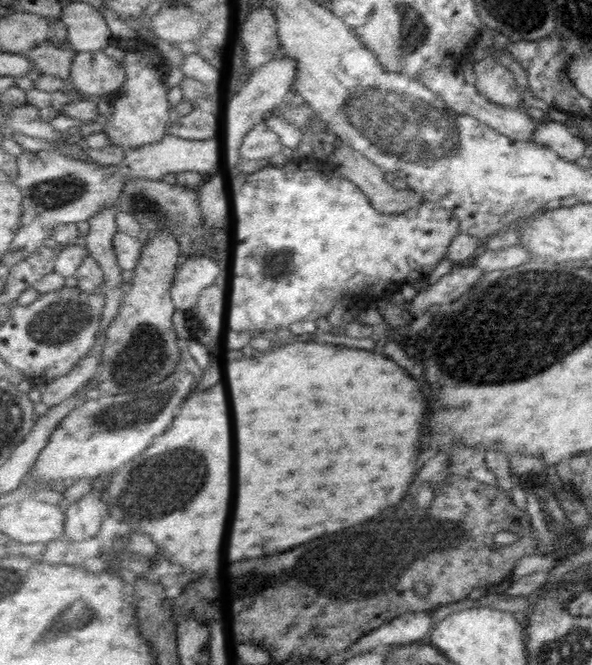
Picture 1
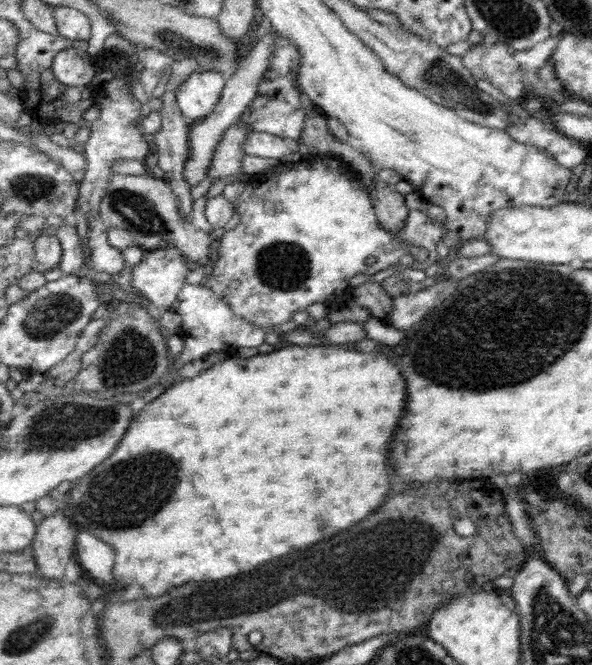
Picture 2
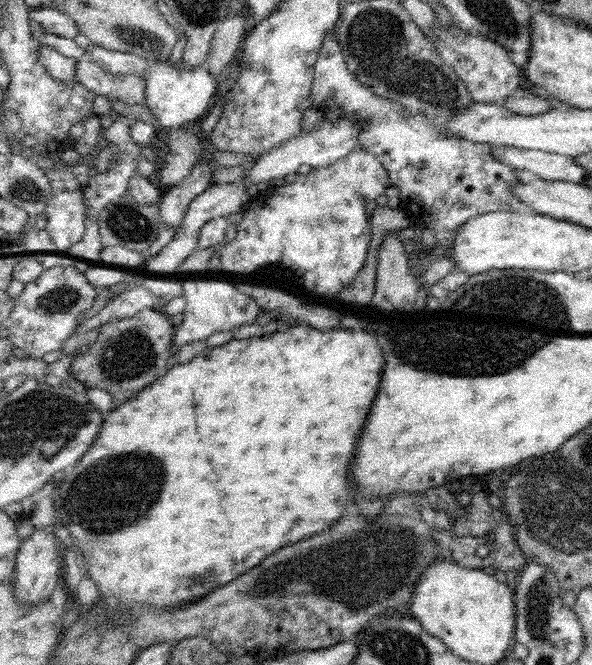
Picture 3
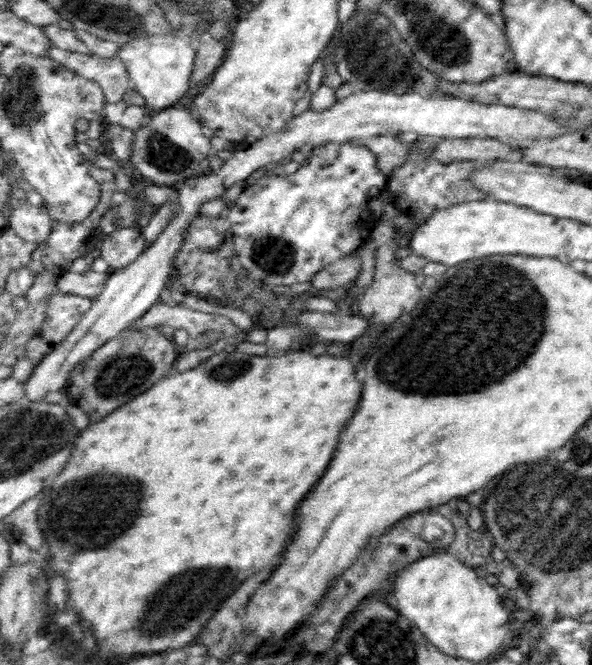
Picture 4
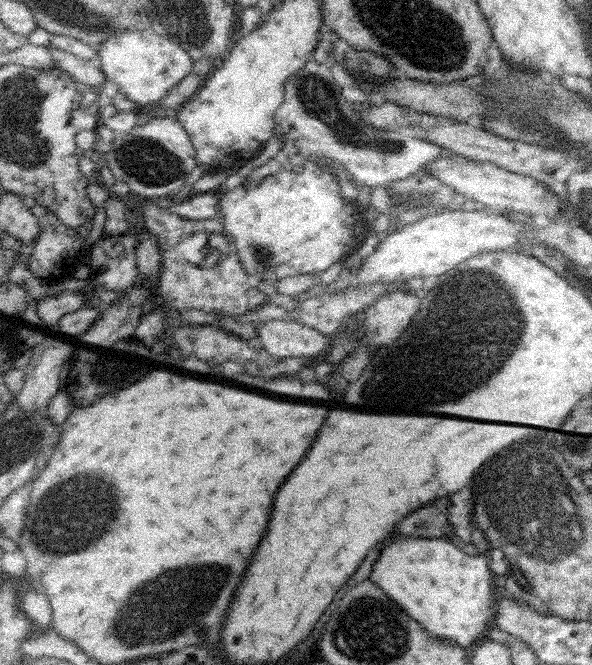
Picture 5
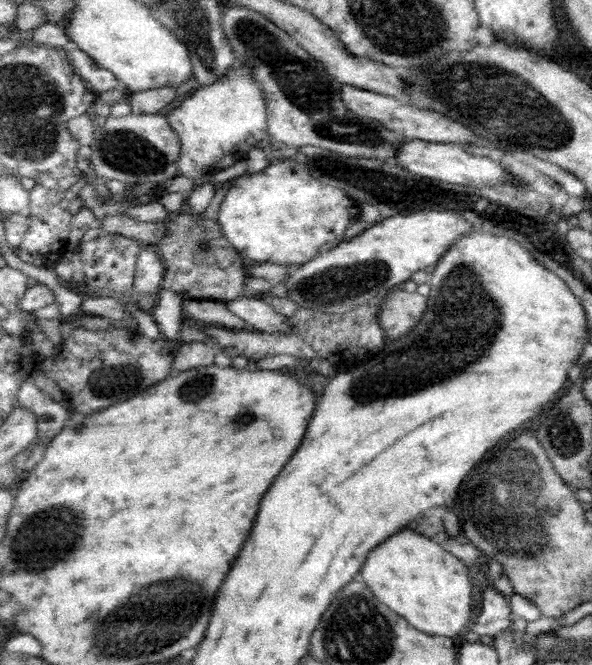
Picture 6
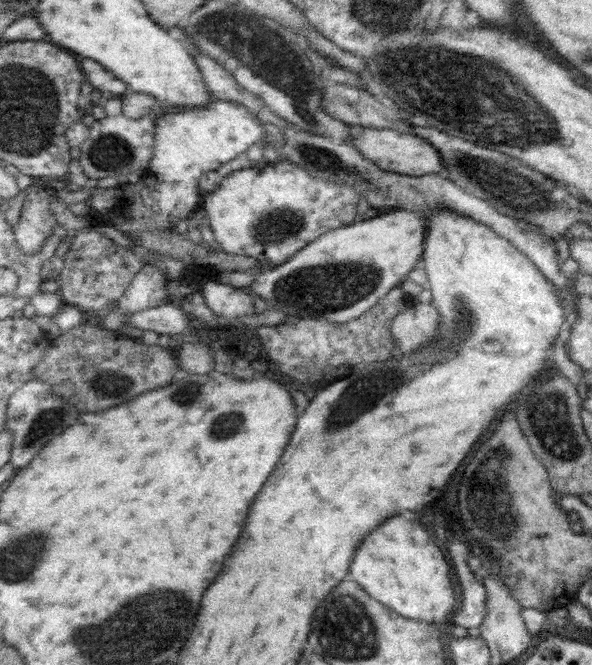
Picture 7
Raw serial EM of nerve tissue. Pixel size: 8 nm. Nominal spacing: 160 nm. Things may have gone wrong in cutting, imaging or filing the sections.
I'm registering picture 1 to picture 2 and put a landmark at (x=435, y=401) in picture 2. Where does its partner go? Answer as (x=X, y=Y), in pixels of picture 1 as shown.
(x=426, y=401)

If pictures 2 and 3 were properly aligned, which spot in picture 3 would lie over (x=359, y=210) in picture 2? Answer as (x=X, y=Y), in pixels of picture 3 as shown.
(x=358, y=225)

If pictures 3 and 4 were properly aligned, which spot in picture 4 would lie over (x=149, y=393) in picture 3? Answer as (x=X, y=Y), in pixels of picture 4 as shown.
(x=148, y=404)

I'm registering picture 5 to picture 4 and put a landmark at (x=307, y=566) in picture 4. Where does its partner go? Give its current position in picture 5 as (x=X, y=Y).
(x=308, y=561)

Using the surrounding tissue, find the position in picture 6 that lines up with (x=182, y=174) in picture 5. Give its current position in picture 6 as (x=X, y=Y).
(x=184, y=167)

